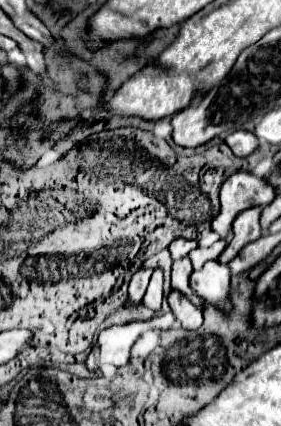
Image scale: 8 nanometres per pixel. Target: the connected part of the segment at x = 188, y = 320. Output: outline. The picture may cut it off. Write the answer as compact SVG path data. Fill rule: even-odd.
M172 291L170 297L168 297L168 303L172 307L172 313L176 315L176 319L180 321L180 325L184 329L198 329L204 321L202 317L202 311L196 309L188 297L184 297L182 293L178 291Z

